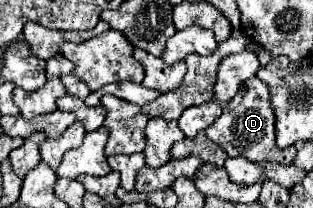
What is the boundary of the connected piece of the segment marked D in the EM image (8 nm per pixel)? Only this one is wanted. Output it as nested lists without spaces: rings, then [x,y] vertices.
[[[251,77],[241,85],[237,95],[225,105],[223,115],[205,129],[205,135],[229,157],[245,157],[253,163],[275,161],[281,165],[291,165],[295,157],[295,147],[279,149],[275,145],[275,113],[271,109],[271,93],[267,83],[259,81],[259,77]]]

